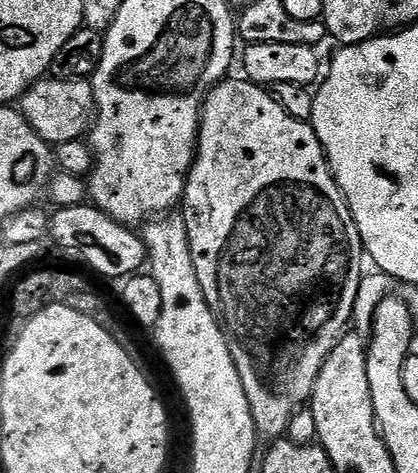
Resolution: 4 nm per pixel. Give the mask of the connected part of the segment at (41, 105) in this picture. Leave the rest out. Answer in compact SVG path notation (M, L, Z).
M46 75L34 81L19 98L20 113L50 147L82 140L90 126L94 109L92 84L79 77Z

